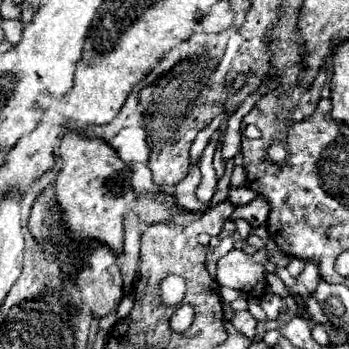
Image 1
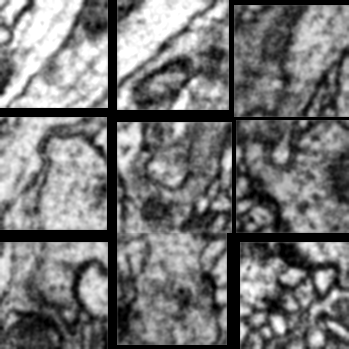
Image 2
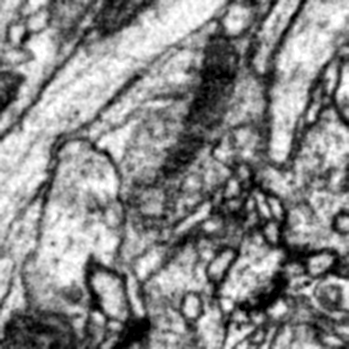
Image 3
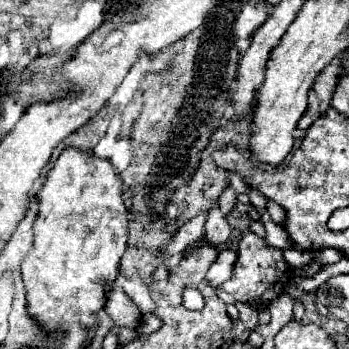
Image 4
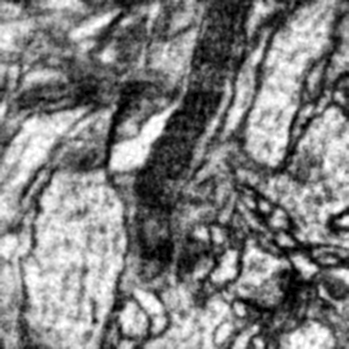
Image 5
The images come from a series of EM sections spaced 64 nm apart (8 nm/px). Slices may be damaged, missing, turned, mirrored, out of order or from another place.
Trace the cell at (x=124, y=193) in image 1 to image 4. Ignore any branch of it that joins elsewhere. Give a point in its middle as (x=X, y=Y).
(x=82, y=230)

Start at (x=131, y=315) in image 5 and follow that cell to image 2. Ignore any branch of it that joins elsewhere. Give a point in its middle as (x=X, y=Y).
(x=96, y=291)

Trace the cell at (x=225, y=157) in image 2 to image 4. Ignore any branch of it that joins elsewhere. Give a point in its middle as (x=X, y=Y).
(x=227, y=199)

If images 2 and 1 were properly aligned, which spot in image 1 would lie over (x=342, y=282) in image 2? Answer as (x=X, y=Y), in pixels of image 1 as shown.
(x=332, y=272)

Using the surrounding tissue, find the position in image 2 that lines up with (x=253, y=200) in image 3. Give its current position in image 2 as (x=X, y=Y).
(x=250, y=204)

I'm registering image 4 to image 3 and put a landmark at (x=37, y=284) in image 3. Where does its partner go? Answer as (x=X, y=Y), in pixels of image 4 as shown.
(x=41, y=286)

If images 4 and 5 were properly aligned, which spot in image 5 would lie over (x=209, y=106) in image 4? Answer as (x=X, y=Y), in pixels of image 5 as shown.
(x=214, y=100)

